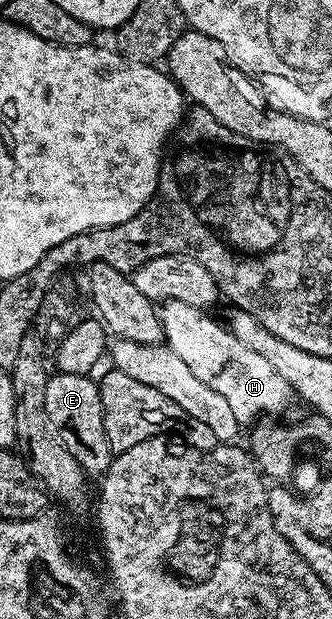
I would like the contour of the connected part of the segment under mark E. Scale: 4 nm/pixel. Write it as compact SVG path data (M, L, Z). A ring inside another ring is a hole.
M62 371L50 374L47 381L47 417L51 417L51 425L55 425L59 441L67 445L67 453L79 461L86 476L104 475L111 465L114 453L109 448L107 433L103 429L103 405L98 380L90 379L88 375Z

